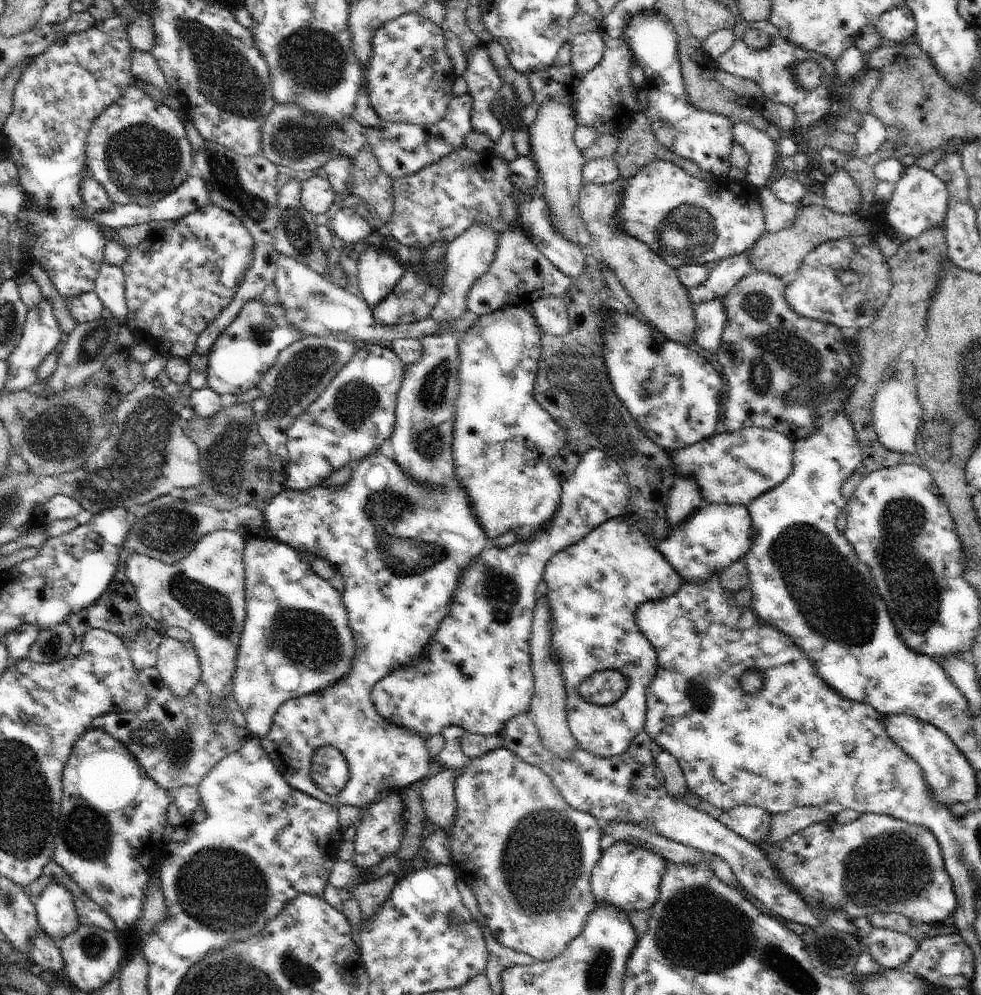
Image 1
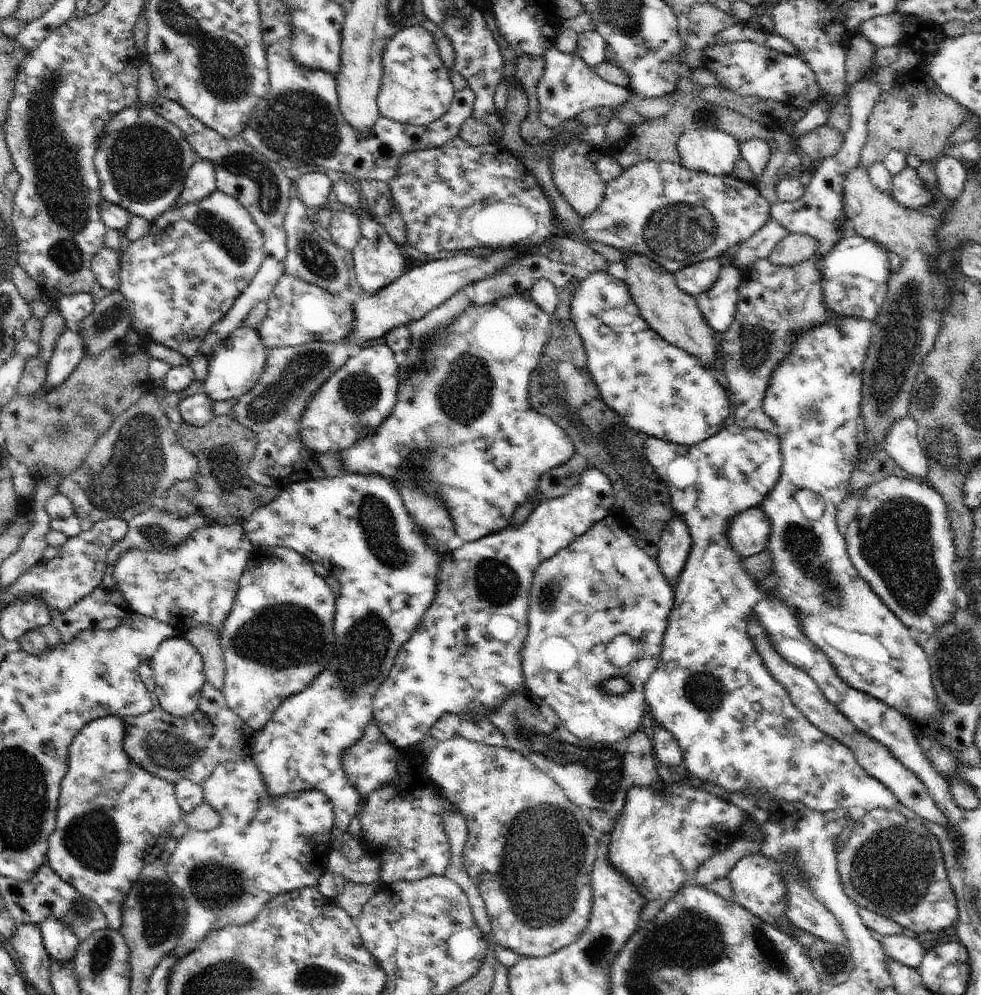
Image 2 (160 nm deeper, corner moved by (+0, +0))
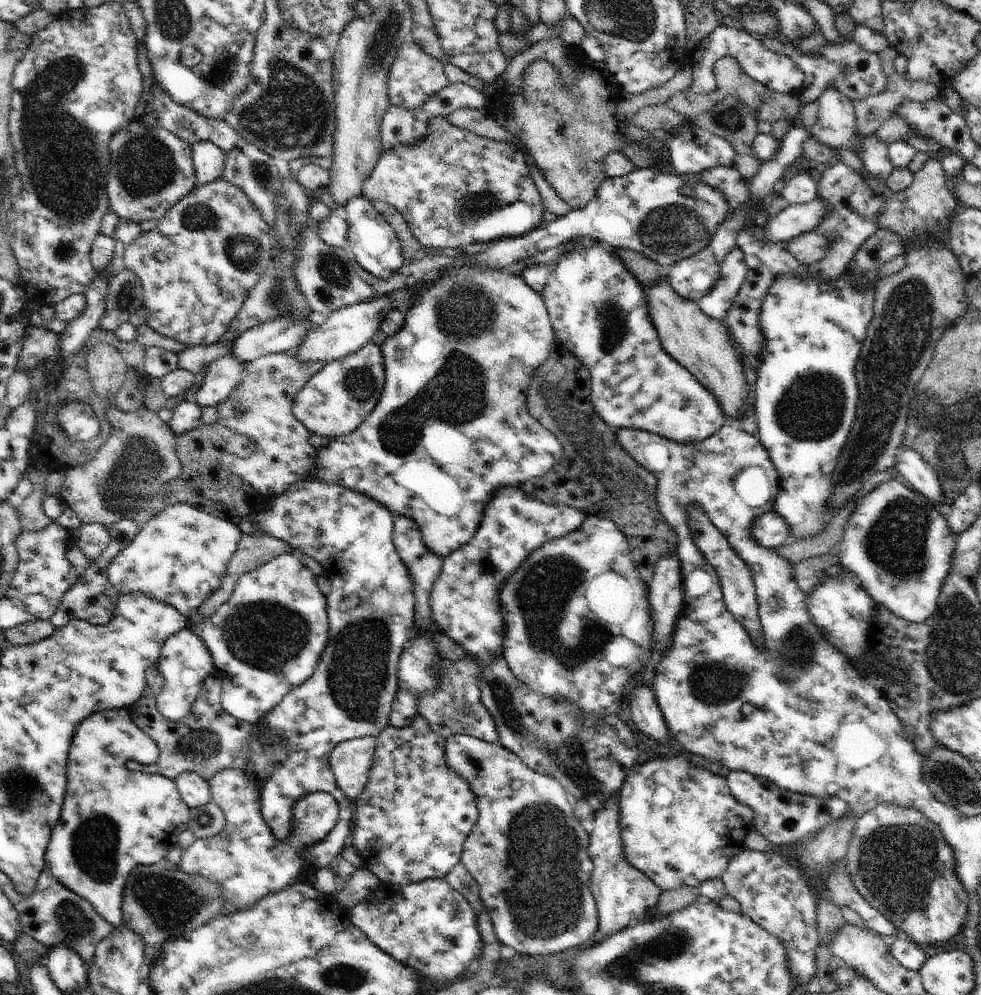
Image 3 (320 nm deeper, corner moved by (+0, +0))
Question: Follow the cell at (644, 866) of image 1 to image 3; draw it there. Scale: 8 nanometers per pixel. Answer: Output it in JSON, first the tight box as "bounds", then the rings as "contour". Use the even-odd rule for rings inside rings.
{"bounds":[619,755,754,891],"contour":[[[680,755],[670,758],[658,757],[648,760],[641,765],[634,765],[629,775],[624,779],[623,787],[620,790],[619,807],[621,808],[619,827],[621,828],[625,857],[663,891],[674,890],[680,887],[699,888],[707,880],[720,879],[729,867],[730,861],[741,852],[744,852],[744,849],[746,849],[745,838],[750,834],[750,831],[754,830],[754,811],[745,804],[738,802],[732,796],[727,783],[727,777],[714,774],[710,770],[697,766],[690,760],[686,760],[686,758],[682,758]]]}

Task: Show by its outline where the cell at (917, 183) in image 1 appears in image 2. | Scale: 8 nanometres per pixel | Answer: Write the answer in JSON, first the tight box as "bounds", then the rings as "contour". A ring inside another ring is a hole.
{"bounds":[890,166,936,209],"contour":[[[908,166],[893,176],[890,191],[900,204],[913,209],[936,199],[925,189],[917,169]]]}

